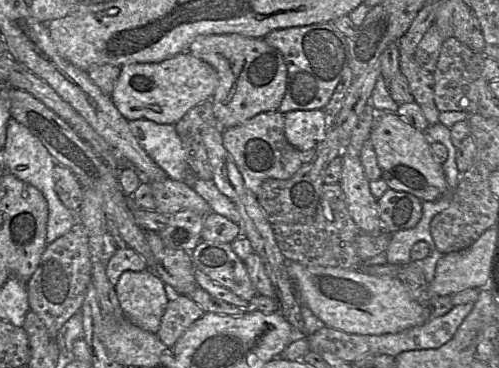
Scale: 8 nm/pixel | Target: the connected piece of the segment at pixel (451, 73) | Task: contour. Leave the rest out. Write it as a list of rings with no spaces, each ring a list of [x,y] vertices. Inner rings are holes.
[[[455,37],[443,41],[436,68],[434,70],[434,102],[440,112],[462,111],[468,114],[478,113],[479,92],[476,81],[481,76],[483,57],[476,55]]]

